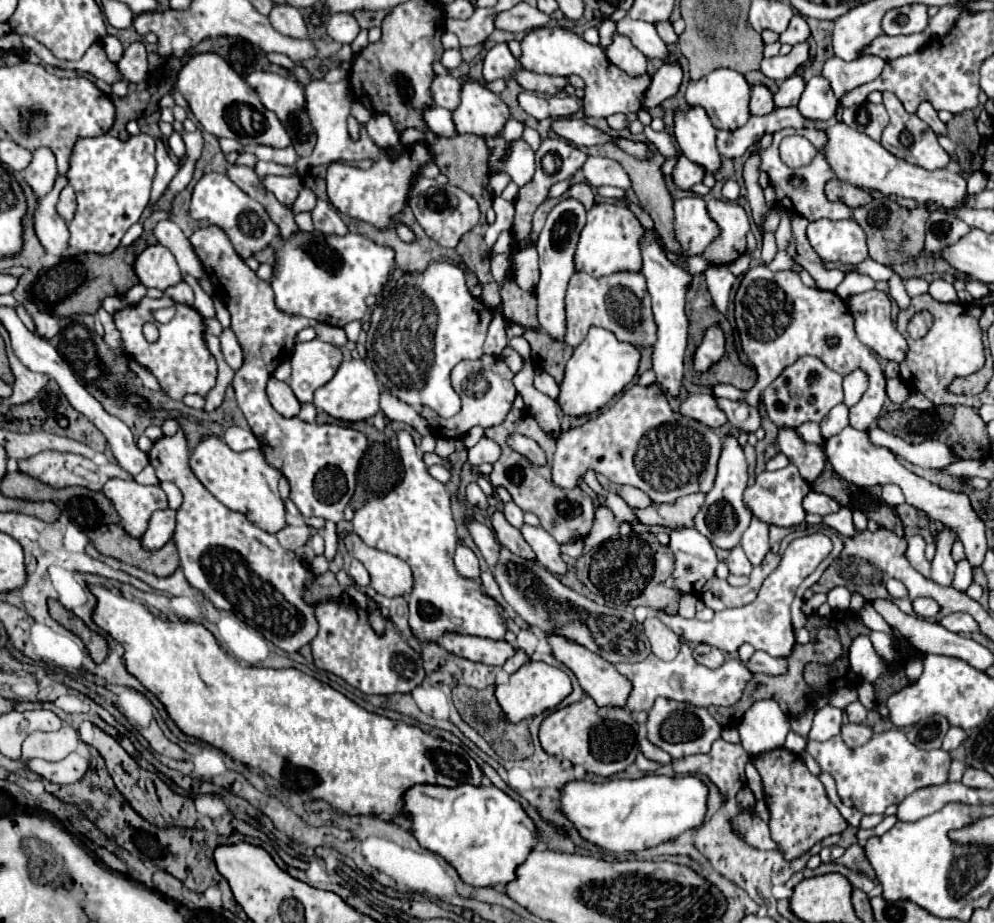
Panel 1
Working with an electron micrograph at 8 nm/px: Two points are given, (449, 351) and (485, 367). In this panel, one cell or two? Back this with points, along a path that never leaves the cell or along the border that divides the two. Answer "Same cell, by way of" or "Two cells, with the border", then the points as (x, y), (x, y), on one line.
Two cells, with the border (456, 414), (461, 410), (461, 398), (451, 385), (451, 371), (459, 361), (477, 360), (484, 354)

